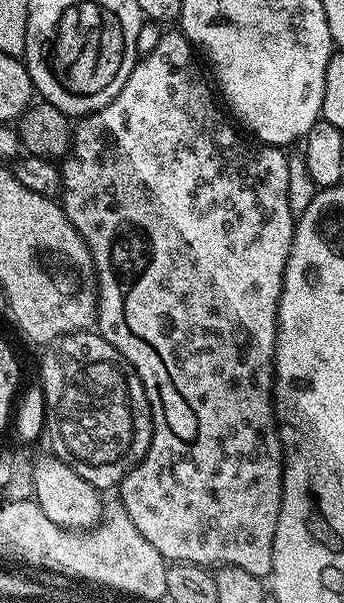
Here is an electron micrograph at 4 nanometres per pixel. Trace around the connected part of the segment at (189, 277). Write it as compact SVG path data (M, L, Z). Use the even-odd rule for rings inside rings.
M166 32L166 33L163 33L163 36L162 36L162 38L161 38L161 39L160 39L160 40L159 40L159 43L158 43L158 44L156 44L156 48L154 48L154 49L152 49L152 51L149 51L149 52L148 52L148 53L147 53L147 54L143 54L143 55L141 55L141 57L139 57L139 58L138 58L138 59L137 59L137 61L135 61L135 64L134 64L134 67L133 67L133 68L132 68L132 72L131 72L131 73L130 73L130 75L129 75L129 76L128 76L128 80L127 80L127 81L126 81L126 83L125 83L125 84L124 84L124 88L120 88L120 92L119 92L119 93L118 93L118 94L117 94L117 96L115 96L115 98L113 98L113 99L112 99L112 101L111 101L111 102L109 102L109 104L108 104L108 105L106 105L106 106L104 106L104 107L102 107L102 108L100 108L100 109L99 109L99 110L94 110L94 111L92 111L92 113L90 113L90 114L87 114L87 115L85 115L85 116L82 116L82 117L79 117L79 118L78 118L78 119L77 119L77 121L75 121L75 122L74 122L74 123L73 123L73 126L72 126L72 137L71 137L71 138L70 138L70 139L69 139L69 149L68 149L68 153L67 153L67 154L66 154L66 155L65 155L65 157L63 157L63 158L62 158L62 159L61 159L61 162L60 162L60 191L61 191L61 190L62 190L62 198L61 198L61 197L60 197L60 205L61 205L61 207L62 207L62 211L63 211L63 213L65 213L65 214L66 214L66 219L67 219L67 221L69 221L69 222L70 222L70 224L71 224L71 226L72 226L72 228L73 228L73 229L74 229L74 230L75 230L75 232L76 232L76 233L77 233L77 234L78 234L78 235L79 235L79 237L81 237L81 238L82 238L82 243L83 243L83 244L84 244L84 245L86 245L86 249L87 249L87 250L89 250L89 251L90 251L90 260L91 260L91 263L92 263L92 274L93 274L93 277L94 277L94 278L95 278L95 279L96 279L96 330L97 330L97 333L99 333L99 334L101 334L101 336L102 336L102 338L103 338L103 339L104 339L104 340L108 340L108 344L112 344L112 348L116 348L116 352L120 352L120 356L121 356L121 357L122 357L122 358L123 358L123 359L124 359L124 360L128 360L128 364L129 364L129 365L130 365L130 366L131 366L131 368L132 368L132 369L134 369L134 370L135 370L135 371L136 371L136 372L137 372L137 374L138 374L138 375L139 375L139 376L140 376L140 380L141 380L141 381L142 381L142 387L143 387L143 388L144 388L144 392L145 392L145 393L146 393L146 395L147 395L147 396L148 396L148 404L149 404L149 405L150 405L150 420L151 420L151 422L152 422L152 424L153 424L153 425L154 425L154 428L153 428L153 430L152 430L152 432L151 432L151 436L150 436L150 447L149 447L149 448L148 448L148 450L147 450L147 452L146 452L146 454L145 454L145 455L144 455L144 457L143 457L143 458L142 458L142 459L141 459L141 460L140 460L140 461L139 461L139 462L138 462L138 465L137 465L137 466L135 466L135 467L134 467L134 469L132 469L132 470L129 470L129 472L128 472L128 473L126 473L126 474L125 474L125 475L124 475L124 476L123 476L123 477L122 477L122 481L121 481L121 483L120 483L120 491L121 491L121 490L122 490L122 495L120 495L120 501L121 501L121 504L122 504L122 508L123 508L123 510L126 510L126 511L127 511L127 512L128 512L128 516L129 516L129 517L130 517L130 519L131 519L131 520L132 520L132 524L136 524L136 528L140 528L140 536L144 536L144 540L148 540L148 544L152 544L152 548L156 548L156 552L160 552L160 553L161 553L161 554L162 554L162 556L163 556L163 558L165 558L165 559L167 559L167 560L169 560L169 561L170 561L170 562L171 562L171 563L197 563L197 564L209 564L209 563L208 563L208 562L218 562L218 563L217 563L217 564L223 564L223 565L225 565L225 566L235 566L235 567L236 567L236 568L240 568L240 569L241 569L241 570L243 570L243 571L244 571L244 572L248 572L248 573L249 573L249 574L251 574L251 575L252 575L252 576L256 576L256 577L257 577L257 578L258 578L258 579L260 579L260 580L262 580L262 579L265 579L265 578L266 578L266 577L267 577L267 575L269 575L269 573L270 573L270 569L271 569L271 568L272 568L272 540L273 540L273 539L274 539L274 537L275 537L275 536L276 536L276 524L277 524L277 523L278 523L278 517L279 517L279 516L280 516L280 504L281 504L281 503L282 503L282 468L283 468L283 464L282 464L282 445L281 445L281 444L280 444L280 440L279 440L279 439L278 439L278 424L277 424L277 422L275 422L275 420L274 420L274 403L273 403L273 401L272 401L272 361L273 361L273 358L274 358L274 335L275 335L275 333L276 333L276 317L277 317L277 314L278 314L278 296L279 296L279 294L280 294L280 292L281 292L281 291L282 291L282 276L283 276L283 274L284 274L284 268L285 268L285 267L286 267L286 260L287 260L287 258L288 258L288 256L289 256L289 255L290 255L290 245L291 245L291 244L292 244L292 240L293 240L293 239L294 239L294 227L295 227L295 225L296 225L296 215L294 215L294 213L292 213L292 211L291 211L291 210L290 210L290 209L289 209L289 208L288 208L288 154L287 154L287 151L286 151L286 150L285 150L285 149L283 149L283 147L281 147L281 146L267 146L267 145L265 145L265 144L255 144L255 143L254 143L254 142L253 142L253 141L250 141L250 142L251 142L251 143L250 143L250 142L245 142L245 140L244 140L244 139L242 139L242 138L241 138L241 136L240 136L240 135L238 135L238 134L237 134L237 132L236 132L236 131L234 131L234 130L233 130L233 128L232 128L232 127L230 127L230 122L231 122L231 119L230 119L230 118L229 118L229 117L227 117L227 118L228 118L228 119L226 119L226 118L225 118L225 116L224 116L224 115L222 115L222 114L221 114L221 112L220 112L220 111L218 111L218 106L217 106L217 104L216 104L216 103L214 103L214 94L215 94L215 91L214 91L214 90L213 90L213 89L212 89L212 86L211 86L211 83L210 83L210 82L209 82L209 81L208 81L208 78L207 78L207 82L208 82L208 83L206 83L206 78L205 78L205 76L204 76L204 75L202 75L202 70L201 70L201 68L200 68L200 67L198 67L198 62L197 62L197 60L196 60L196 59L194 59L194 54L195 54L195 55L196 55L196 50L195 50L195 47L194 47L194 46L193 46L193 45L192 45L192 43L190 43L190 42L189 42L189 40L188 40L188 39L186 39L186 36L185 36L185 34L183 34L183 33L181 33L181 32L175 32L175 34L170 34L170 32Z

